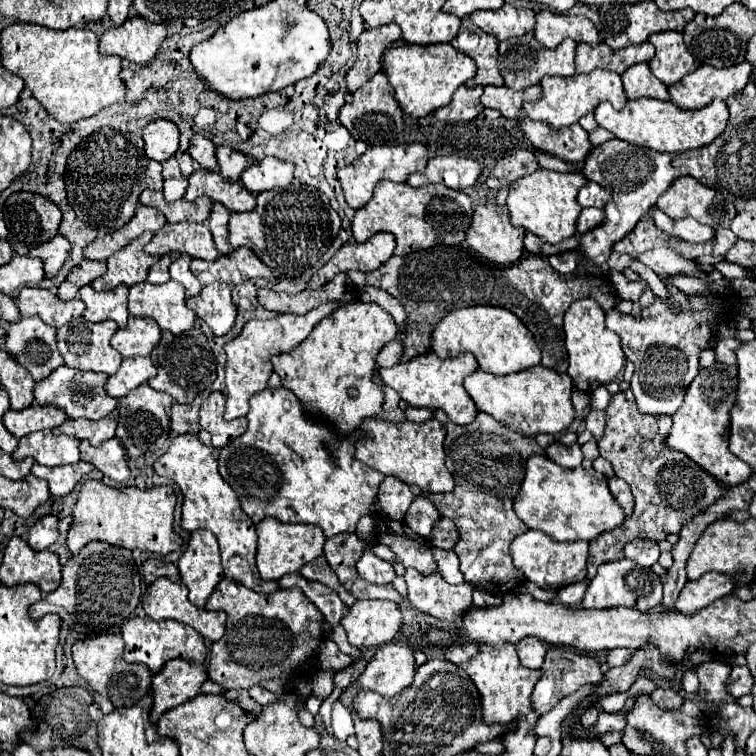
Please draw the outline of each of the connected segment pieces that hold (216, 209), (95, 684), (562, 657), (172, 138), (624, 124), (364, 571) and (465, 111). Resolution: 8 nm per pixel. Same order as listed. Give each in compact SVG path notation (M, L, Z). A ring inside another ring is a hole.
M214 202L212 214L208 218L208 228L212 232L214 244L216 244L220 254L230 252L230 248L232 248L230 242L228 242L228 218L230 218L230 210L226 210L222 204Z
M112 634L78 640L72 646L72 658L78 668L78 674L88 682L88 686L96 694L106 696L114 704L114 708L136 704L148 692L150 682L152 682L150 670L142 664L128 664L122 658L122 652L124 652L124 640L120 636L112 636Z
M550 648L544 656L544 664L540 668L542 676L538 680L538 684L534 686L534 692L530 696L532 702L532 710L536 714L546 714L550 708L554 708L562 698L574 694L580 686L584 684L596 684L598 680L602 680L602 672L600 672L600 664L596 658L592 656L580 656L580 652L576 650L566 650L566 648Z
M154 120L144 128L146 156L158 162L172 158L178 150L178 126L170 120Z
M636 98L628 100L622 110L614 110L610 104L602 102L594 110L598 126L612 132L616 138L646 146L658 152L686 152L694 148L708 146L714 138L718 138L728 122L728 106L724 100L712 100L706 108L700 110L680 110L672 102L662 102L654 98Z
M364 550L364 556L358 560L358 574L372 584L388 584L396 578L392 564L374 556L370 550Z
M460 86L452 98L452 102L448 106L442 106L434 112L434 116L438 120L444 120L444 122L458 122L458 120L474 120L482 110L482 102L480 102L480 96L482 96L482 88L476 86L476 88L466 88L466 86Z

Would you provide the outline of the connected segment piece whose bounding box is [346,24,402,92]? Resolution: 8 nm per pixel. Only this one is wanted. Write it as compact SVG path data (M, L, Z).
M386 24L380 28L368 28L358 38L358 60L346 74L346 88L348 92L356 92L370 76L380 70L382 54L400 40L402 32L398 24Z

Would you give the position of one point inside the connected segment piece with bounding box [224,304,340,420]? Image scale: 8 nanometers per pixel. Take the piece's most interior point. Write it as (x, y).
(248, 367)

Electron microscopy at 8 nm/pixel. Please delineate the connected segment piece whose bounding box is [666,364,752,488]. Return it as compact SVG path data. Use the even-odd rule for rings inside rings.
M714 364L712 368L704 368L692 380L690 388L686 390L684 404L672 416L672 430L668 434L666 444L678 452L684 452L692 462L696 462L702 470L718 480L724 488L738 486L746 482L752 474L752 468L738 460L728 450L728 436L730 436L730 410L736 402L736 388L738 388L738 370L736 366Z

